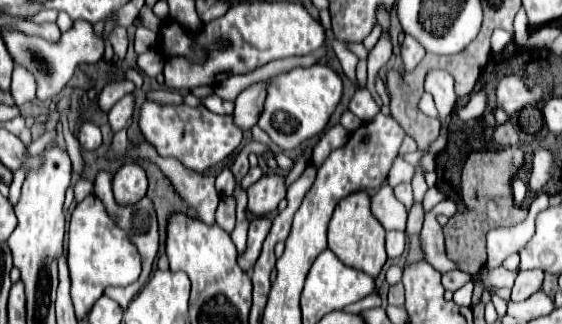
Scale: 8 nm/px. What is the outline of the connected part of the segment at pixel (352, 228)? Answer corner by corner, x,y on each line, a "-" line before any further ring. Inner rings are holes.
356,192
346,196
334,210
330,226
328,226
328,248
350,268
362,270
364,274
378,278
382,266
386,264
384,250
384,228
370,214
370,196
366,192

